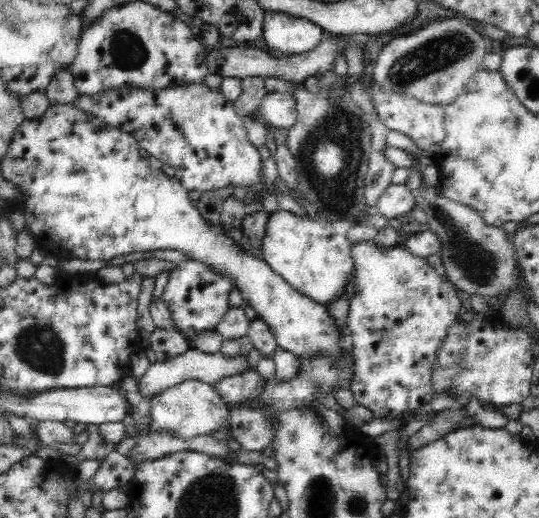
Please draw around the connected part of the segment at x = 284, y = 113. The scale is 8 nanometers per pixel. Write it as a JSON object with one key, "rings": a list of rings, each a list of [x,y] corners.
{"rings":[[[291,91],[268,93],[259,105],[259,113],[268,125],[291,129],[296,119],[296,105]]]}

